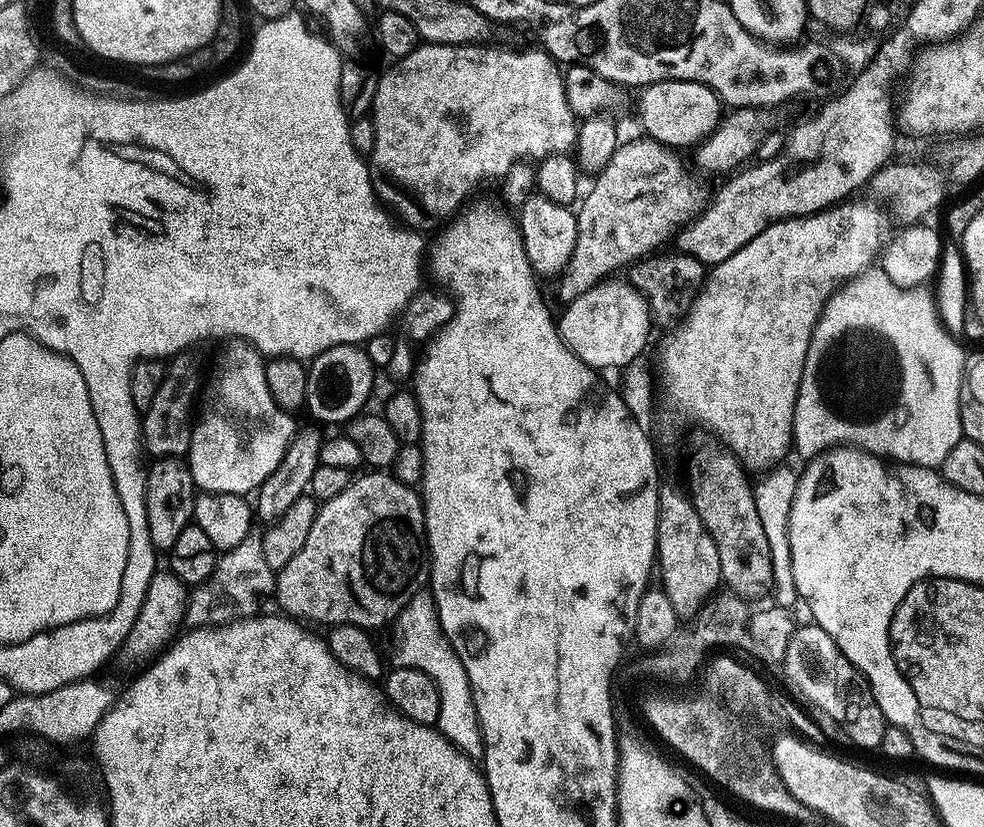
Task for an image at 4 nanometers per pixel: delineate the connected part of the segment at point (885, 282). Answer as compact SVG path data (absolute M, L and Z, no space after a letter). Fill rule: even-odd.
M865 270L853 276L824 305L808 343L810 360L804 363L794 406L794 448L816 448L821 453L829 446L855 446L901 464L918 464L922 468L943 465L946 454L962 439L960 384L964 381L966 352L956 340L959 339L941 324L933 293L927 287L903 288L890 282L883 270ZM846 328L858 340L864 340L864 336L888 336L894 340L904 366L900 386L896 378L886 392L878 392L878 378L844 380L844 370L834 350L830 358L824 356L824 350ZM822 368L832 378L826 376L826 386L820 394L816 374Z

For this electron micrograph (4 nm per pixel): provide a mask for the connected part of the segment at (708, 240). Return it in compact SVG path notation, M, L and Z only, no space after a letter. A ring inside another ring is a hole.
M764 164L756 167L735 173L735 177L717 192L714 202L710 202L688 227L678 232L676 246L679 251L696 257L706 266L715 266L744 248L746 242L752 241L775 221L798 216L794 174L776 173Z

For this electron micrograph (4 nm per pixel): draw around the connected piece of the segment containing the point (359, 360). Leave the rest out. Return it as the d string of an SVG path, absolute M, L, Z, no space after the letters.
M343 344L342 346L334 346L330 350L326 350L315 360L307 365L308 369L308 403L307 411L312 411L312 416L321 425L324 424L340 424L347 425L348 421L361 415L365 411L368 404L368 395L372 393L372 382L374 379L374 369L367 351L359 344Z

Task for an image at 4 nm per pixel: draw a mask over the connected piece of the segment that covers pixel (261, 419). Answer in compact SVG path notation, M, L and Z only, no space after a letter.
M239 338L225 344L208 380L206 376L202 384L186 463L200 492L252 494L278 470L278 462L282 462L282 454L292 441L293 417L270 398L262 353Z

